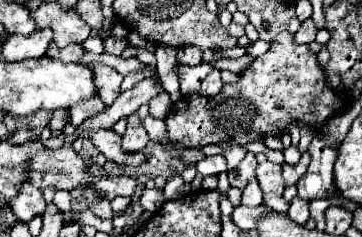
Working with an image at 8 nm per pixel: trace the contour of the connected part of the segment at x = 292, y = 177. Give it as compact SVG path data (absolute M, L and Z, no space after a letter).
M308 153L302 155L298 165L286 165L284 163L284 181L286 181L286 185L296 185L296 181L306 173L308 163L310 163L310 155Z

